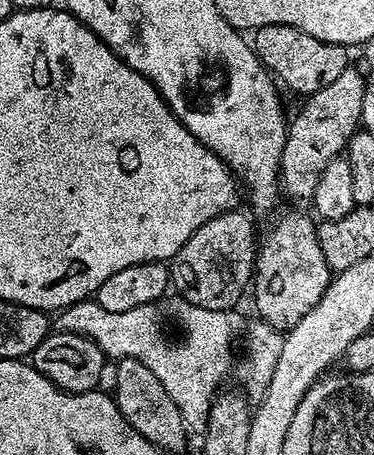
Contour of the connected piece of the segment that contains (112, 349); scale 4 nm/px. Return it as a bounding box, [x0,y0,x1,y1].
[53,298,239,434]

